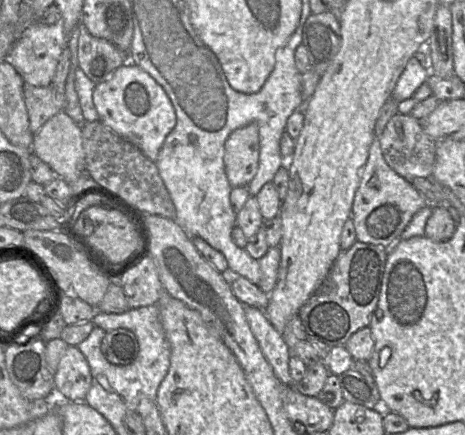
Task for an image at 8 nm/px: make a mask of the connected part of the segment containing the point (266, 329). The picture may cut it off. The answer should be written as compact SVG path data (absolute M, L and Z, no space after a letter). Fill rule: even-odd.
M245 305L244 310L250 329L275 376L284 385L292 385L289 371L292 354L282 334L269 322L264 310L249 305Z

